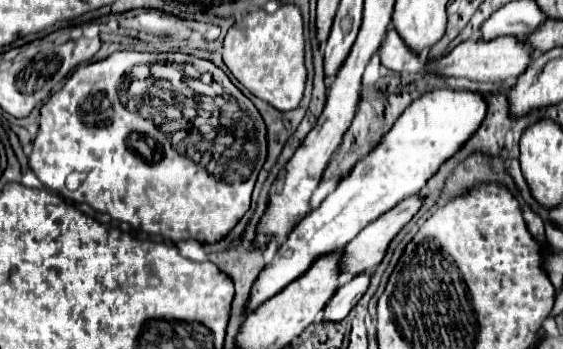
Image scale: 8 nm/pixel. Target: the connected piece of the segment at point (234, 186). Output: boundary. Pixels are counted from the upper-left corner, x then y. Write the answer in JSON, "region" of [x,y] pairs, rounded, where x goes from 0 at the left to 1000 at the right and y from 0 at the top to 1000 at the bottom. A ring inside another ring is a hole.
{"region":[[[210,146],[202,149],[199,160],[185,166],[185,172],[174,172],[174,178],[163,178],[163,183],[153,183],[153,189],[142,189],[128,206],[128,218],[117,229],[117,241],[89,275],[89,287],[75,304],[71,315],[71,378],[60,401],[60,424],[57,424],[57,441],[53,441],[53,481],[57,493],[67,504],[67,516],[92,550],[103,550],[110,556],[114,567],[124,567],[139,585],[156,585],[163,590],[167,602],[174,607],[185,607],[185,613],[195,613],[202,630],[210,636],[220,636],[227,642],[231,653],[238,659],[252,659],[259,670],[281,670],[288,682],[302,682],[309,693],[320,693],[320,688],[355,688],[362,699],[380,699],[380,693],[391,693],[394,682],[405,676],[405,665],[430,630],[430,619],[440,607],[444,596],[444,573],[448,573],[448,544],[451,544],[451,527],[455,527],[455,510],[465,487],[465,470],[472,464],[472,361],[469,361],[469,344],[458,321],[458,309],[405,229],[405,218],[394,223],[394,258],[391,258],[391,287],[380,287],[377,304],[366,304],[359,315],[348,315],[348,361],[337,355],[330,338],[323,338],[327,350],[320,350],[316,367],[306,367],[298,384],[288,378],[270,344],[263,338],[252,338],[249,327],[242,321],[231,321],[217,287],[213,287],[213,235],[224,212],[231,212],[231,201],[242,189],[242,183],[259,183],[259,160],[256,155],[242,155],[242,146]],[[128,493],[149,493],[153,499],[153,516],[142,527],[139,544],[124,550],[117,539],[117,510],[121,499]]]}

